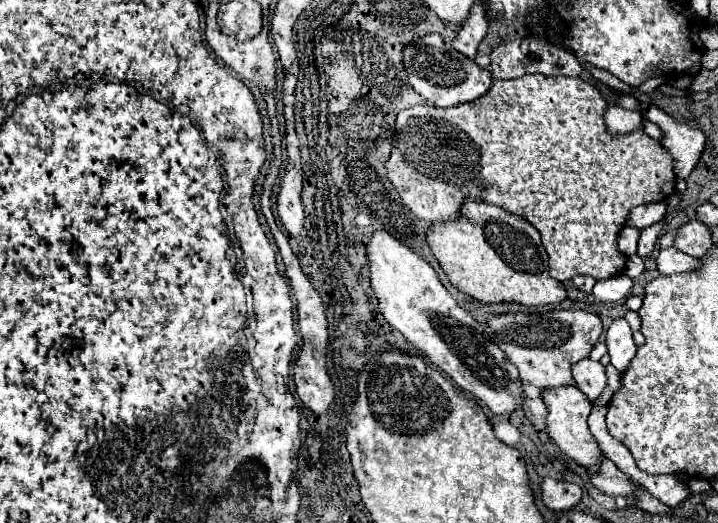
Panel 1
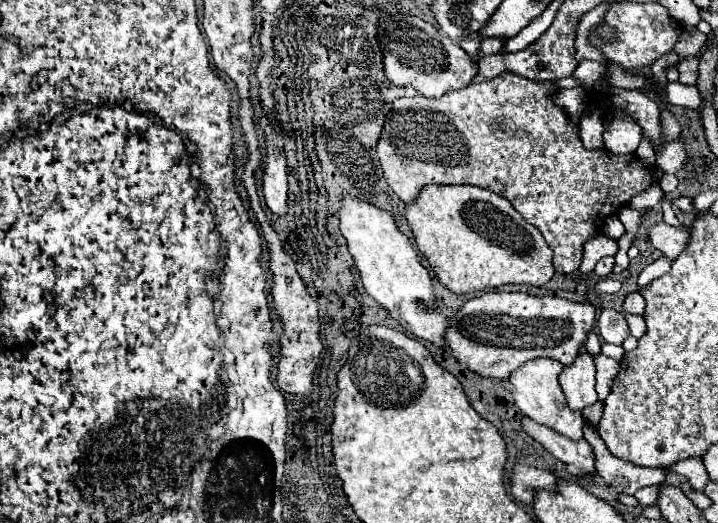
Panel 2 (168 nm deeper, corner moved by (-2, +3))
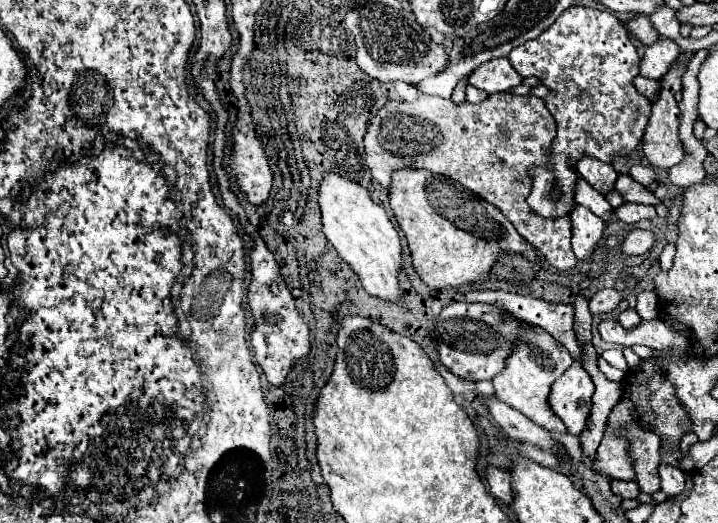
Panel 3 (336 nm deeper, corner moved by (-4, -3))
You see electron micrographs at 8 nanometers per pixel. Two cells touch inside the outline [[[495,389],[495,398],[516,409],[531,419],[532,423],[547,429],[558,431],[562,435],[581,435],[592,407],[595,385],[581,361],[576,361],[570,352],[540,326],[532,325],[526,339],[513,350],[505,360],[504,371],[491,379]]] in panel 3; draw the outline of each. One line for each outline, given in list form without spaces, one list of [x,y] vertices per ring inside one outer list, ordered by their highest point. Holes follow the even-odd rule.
[[[532,325],[526,339],[513,350],[505,360],[504,371],[491,379],[495,389],[495,398],[516,409],[531,419],[532,423],[547,429],[567,434],[567,428],[560,417],[549,406],[549,392],[552,384],[572,366],[575,359],[570,352],[540,326]]]
[[[581,361],[572,366],[552,384],[549,406],[570,435],[581,435],[592,407],[595,385]]]

